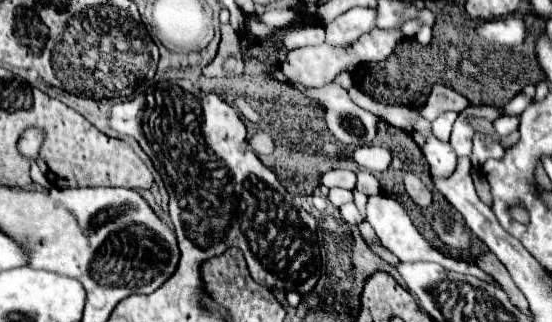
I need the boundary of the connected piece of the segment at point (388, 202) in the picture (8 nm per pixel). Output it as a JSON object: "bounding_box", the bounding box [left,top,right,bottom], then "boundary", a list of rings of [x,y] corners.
{"bounding_box":[366,195,488,279],"boundary":[[[388,195],[368,197],[368,203],[366,203],[366,221],[374,227],[380,243],[388,251],[392,251],[400,261],[434,261],[434,263],[440,263],[448,271],[472,275],[478,277],[478,279],[488,279],[488,275],[476,264],[445,256],[438,249],[430,247],[430,243],[422,243],[422,237],[420,237],[418,229],[414,226],[403,205],[398,203],[394,197],[388,197]]]}

